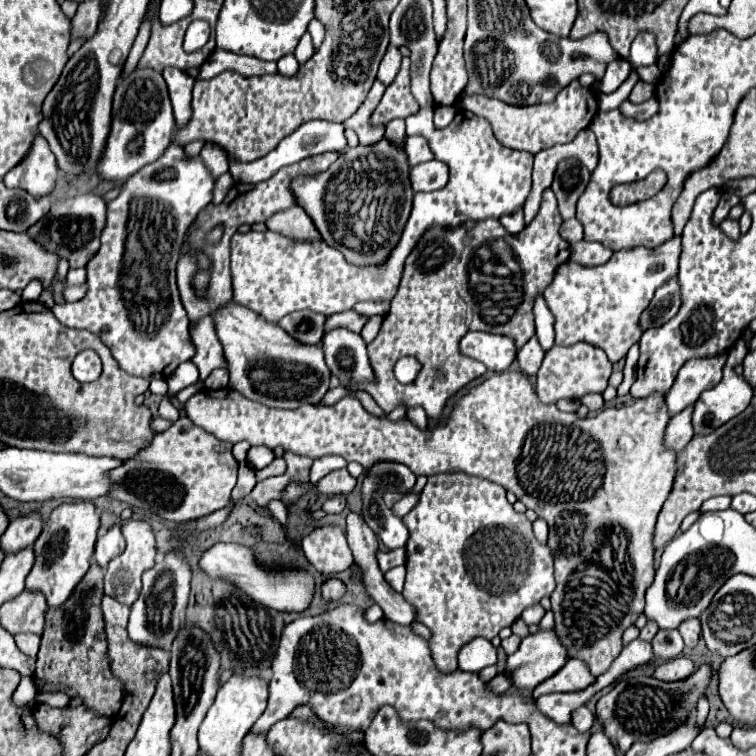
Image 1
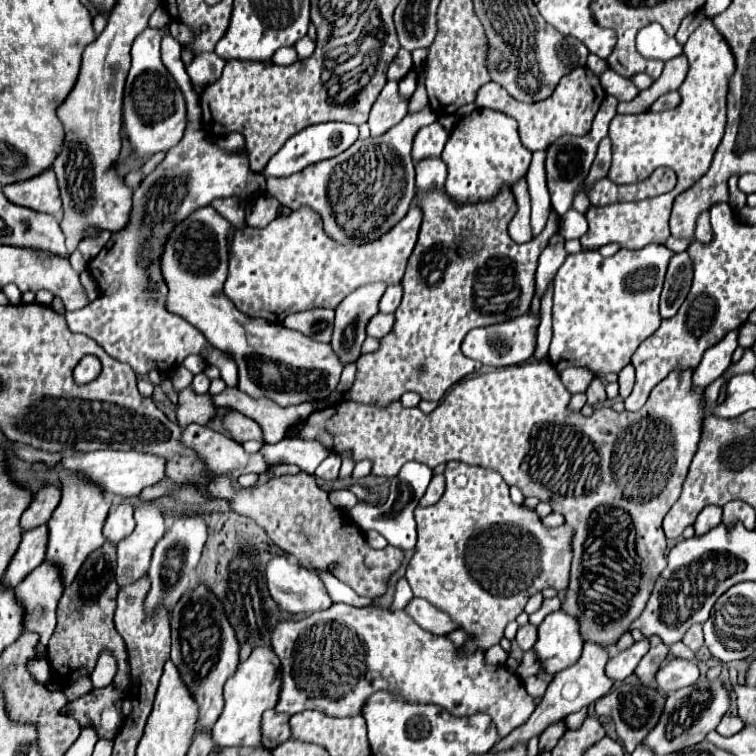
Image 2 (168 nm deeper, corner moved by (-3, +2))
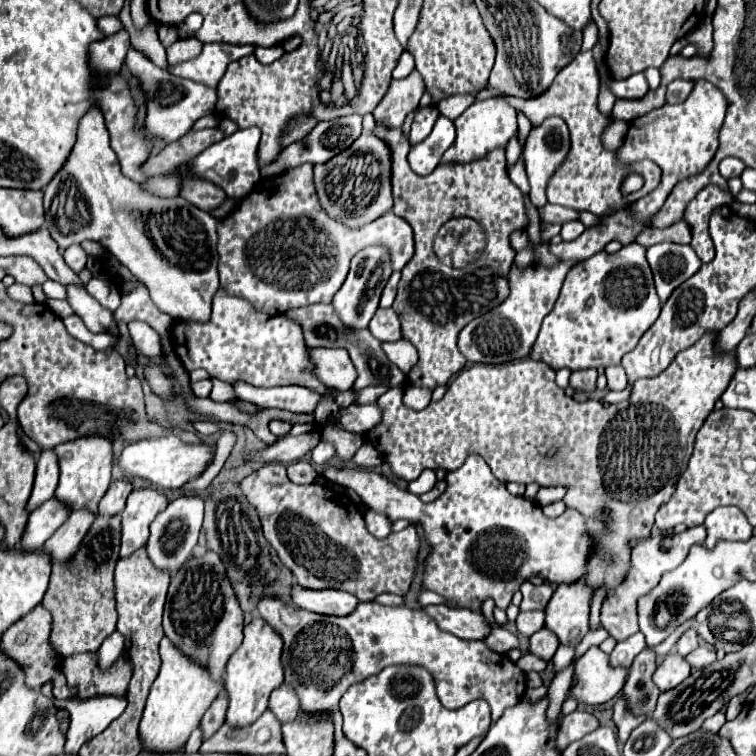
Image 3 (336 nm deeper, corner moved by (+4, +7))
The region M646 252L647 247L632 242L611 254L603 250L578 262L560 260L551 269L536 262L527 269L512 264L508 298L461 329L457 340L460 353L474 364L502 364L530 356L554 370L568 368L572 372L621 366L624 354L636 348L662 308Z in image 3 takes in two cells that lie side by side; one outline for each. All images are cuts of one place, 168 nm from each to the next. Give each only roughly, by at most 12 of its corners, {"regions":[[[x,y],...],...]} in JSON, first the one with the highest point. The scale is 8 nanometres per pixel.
{"regions":[[[647,247],[572,265],[530,358],[621,366],[660,316]],[[575,261],[512,264],[508,298],[461,329],[474,364],[529,356]]]}

